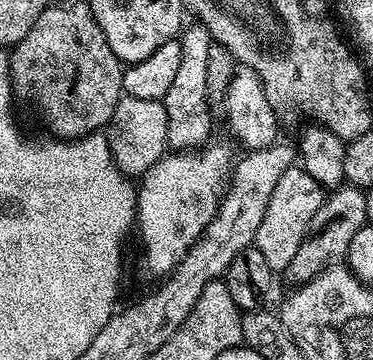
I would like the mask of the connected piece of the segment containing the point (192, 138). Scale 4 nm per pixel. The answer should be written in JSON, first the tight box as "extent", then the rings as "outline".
{"extent":[162,22,214,153],"outline":[[[193,22],[191,26],[185,26],[179,36],[182,45],[182,61],[178,64],[178,74],[174,76],[174,82],[162,101],[166,109],[168,146],[176,153],[187,153],[193,149],[199,149],[213,138],[214,111],[209,107],[206,97],[206,68],[209,50],[213,43],[212,35],[201,23]]]}

